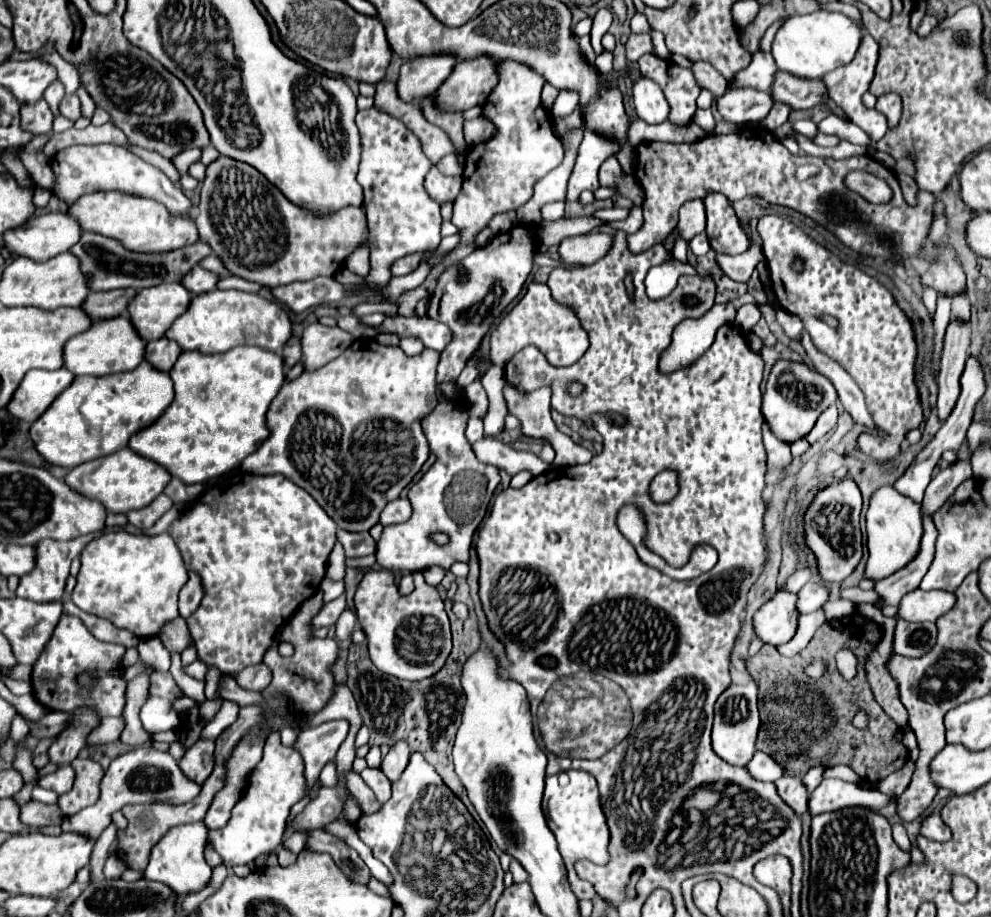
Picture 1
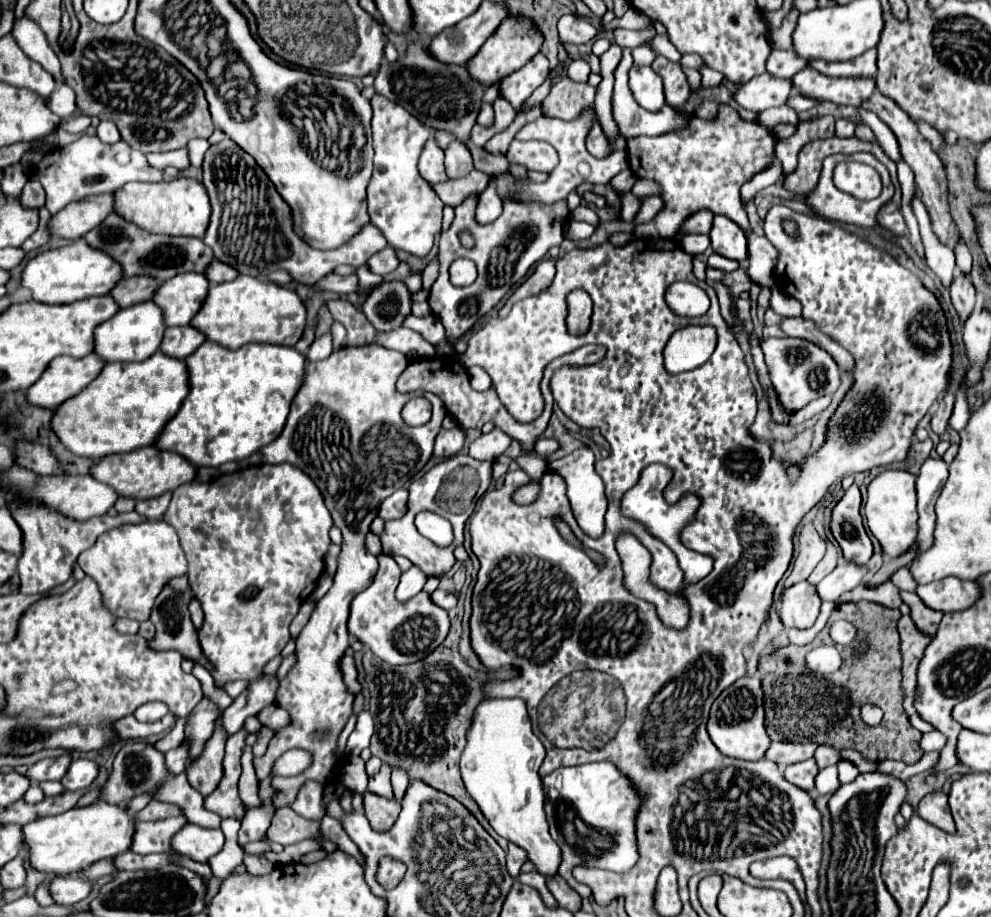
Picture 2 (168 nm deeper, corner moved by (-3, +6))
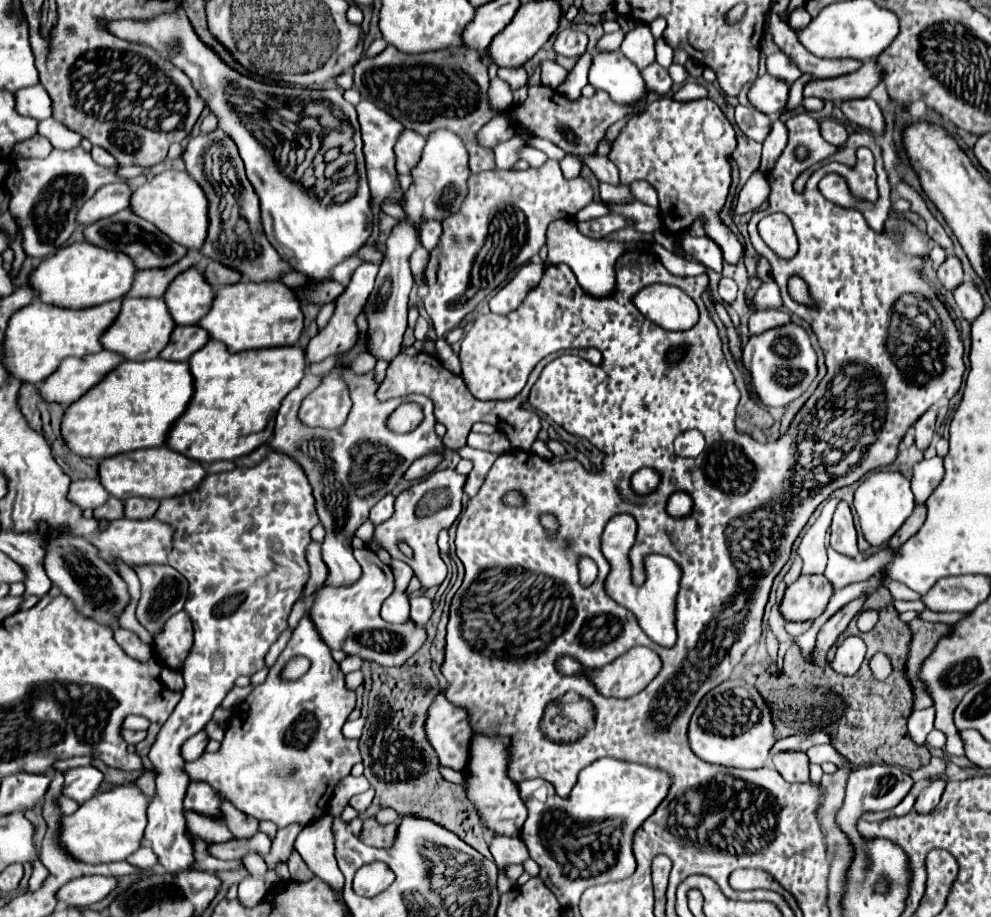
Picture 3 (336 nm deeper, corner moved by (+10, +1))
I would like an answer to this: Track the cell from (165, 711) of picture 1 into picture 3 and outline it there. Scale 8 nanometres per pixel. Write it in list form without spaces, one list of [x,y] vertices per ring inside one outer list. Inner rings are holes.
[[[128,715],[122,723],[124,729],[148,729],[148,725],[150,725],[150,721],[140,715]]]

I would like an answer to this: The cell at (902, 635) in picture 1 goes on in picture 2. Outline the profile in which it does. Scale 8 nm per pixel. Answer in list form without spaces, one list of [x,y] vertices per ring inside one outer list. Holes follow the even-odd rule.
[[[901,592],[901,598],[911,608],[911,618],[915,620],[917,628],[927,632],[927,634],[935,634],[941,618],[943,618],[943,612],[927,608],[921,602],[921,598],[917,598],[917,594],[913,594],[913,592]]]

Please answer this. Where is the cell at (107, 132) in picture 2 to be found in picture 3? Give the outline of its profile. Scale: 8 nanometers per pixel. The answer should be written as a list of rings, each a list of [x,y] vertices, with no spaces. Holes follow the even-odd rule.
[[[98,145],[92,147],[92,159],[96,159],[96,163],[106,165],[106,167],[112,167],[112,163],[116,163],[116,159],[114,159],[106,149],[102,149],[102,147],[98,147]]]

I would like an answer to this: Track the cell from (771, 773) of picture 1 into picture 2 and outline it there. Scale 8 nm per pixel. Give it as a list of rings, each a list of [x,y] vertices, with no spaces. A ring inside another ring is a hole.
[[[773,742],[765,754],[767,760],[779,764],[779,766],[789,766],[801,760],[807,760],[815,754],[817,744],[793,744],[793,742]]]

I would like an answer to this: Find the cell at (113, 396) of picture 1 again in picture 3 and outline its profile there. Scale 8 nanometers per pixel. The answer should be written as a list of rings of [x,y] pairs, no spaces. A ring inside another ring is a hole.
[[[150,359],[150,361],[122,361],[116,369],[112,369],[100,383],[96,383],[84,397],[74,401],[66,407],[62,417],[62,437],[68,449],[80,457],[92,459],[106,459],[118,453],[128,453],[136,449],[160,447],[166,441],[166,435],[174,421],[184,413],[190,397],[194,393],[192,375],[188,363],[174,363],[164,359]]]

